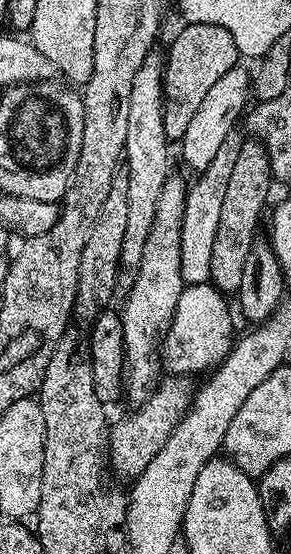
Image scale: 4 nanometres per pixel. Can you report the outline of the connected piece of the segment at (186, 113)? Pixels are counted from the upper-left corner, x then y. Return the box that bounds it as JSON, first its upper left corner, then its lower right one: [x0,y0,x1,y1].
[163,24,239,142]

